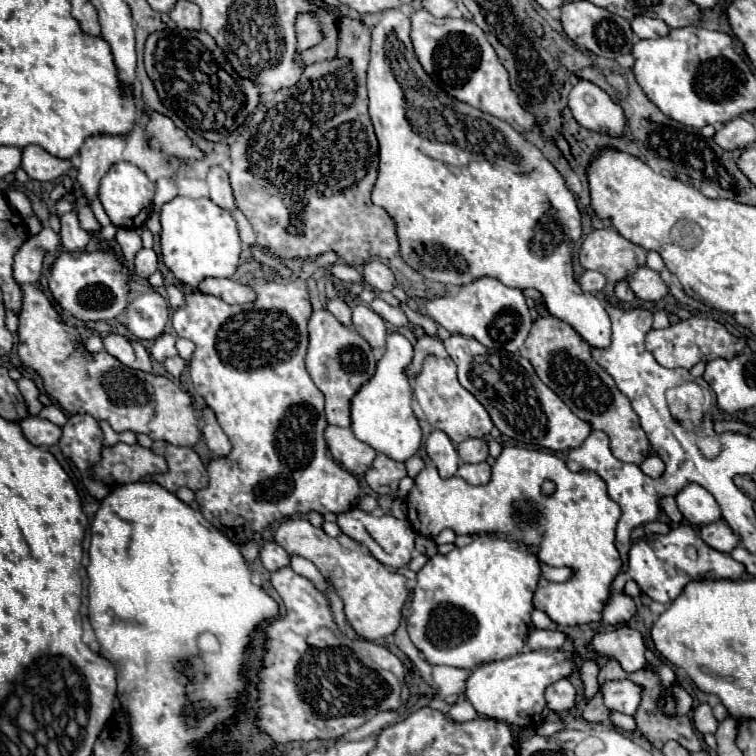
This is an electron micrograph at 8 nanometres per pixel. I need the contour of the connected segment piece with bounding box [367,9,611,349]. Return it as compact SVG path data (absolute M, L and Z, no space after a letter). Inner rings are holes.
M399 9L385 11L377 19L373 33L371 33L371 63L369 63L369 71L367 71L369 115L371 115L375 135L379 141L379 175L377 175L373 193L371 193L371 201L373 201L373 205L383 207L389 213L389 217L395 221L397 237L399 237L399 253L401 253L403 261L411 269L421 273L425 279L433 279L433 281L443 283L443 285L467 285L467 283L473 283L475 279L481 279L481 277L493 277L509 287L539 289L545 297L545 305L547 305L547 311L551 315L565 319L589 345L593 345L597 349L607 349L611 345L611 319L607 315L607 309L597 295L581 291L581 287L577 285L577 281L573 277L571 249L573 249L573 243L581 237L581 213L579 213L577 203L575 203L571 191L567 189L563 177L543 157L543 153L537 147L533 147L529 141L525 141L525 137L519 131L515 131L515 127L511 127L507 121L497 119L497 117L493 117L493 115L489 115L473 105L467 105L449 93L443 93L443 89L421 67L421 63L413 51L413 43L411 43L409 35L411 35L409 17L403 15Z

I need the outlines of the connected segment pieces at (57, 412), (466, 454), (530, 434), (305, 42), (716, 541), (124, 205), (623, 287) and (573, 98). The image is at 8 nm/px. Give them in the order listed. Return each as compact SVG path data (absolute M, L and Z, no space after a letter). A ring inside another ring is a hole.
M47 405L47 407L43 407L43 409L37 413L37 417L47 419L47 421L59 425L59 427L63 427L65 421L67 421L67 417L63 415L63 411L61 411L57 405Z
M465 439L457 443L457 453L463 463L481 463L487 459L487 443L483 439Z
M449 335L445 341L449 357L459 369L459 383L475 395L475 399L487 409L495 427L517 441L551 449L569 451L579 447L589 433L591 425L579 419L533 371L531 363L519 353L497 351L481 345L477 339L463 335Z
M299 13L295 21L299 51L307 51L323 41L323 25L315 13Z
M723 521L701 527L699 529L699 537L709 547L713 547L715 551L721 551L721 553L731 553L739 545L739 537Z
M123 161L123 163L113 165L111 171L101 179L99 201L115 227L133 229L133 227L141 227L145 223L145 219L149 215L147 211L153 203L153 193L155 193L155 185L147 179L147 175L139 167Z
M619 281L619 283L615 285L615 297L617 297L619 303L631 303L631 301L635 299L635 293L629 289L627 283Z
M579 81L571 89L569 109L577 123L585 129L607 133L613 137L623 133L623 109L617 103L613 103L613 99L591 81Z

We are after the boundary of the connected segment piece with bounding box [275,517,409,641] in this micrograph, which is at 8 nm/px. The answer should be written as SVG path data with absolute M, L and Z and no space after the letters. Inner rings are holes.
M303 517L285 519L275 533L275 541L289 555L309 559L323 573L323 577L333 583L337 595L343 599L347 621L359 637L377 641L389 637L399 627L401 609L409 595L405 589L405 577L389 571L385 565L373 559L359 543L355 543L347 535L333 539L323 529L313 527Z

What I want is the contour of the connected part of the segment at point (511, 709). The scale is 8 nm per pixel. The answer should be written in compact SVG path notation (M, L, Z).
M561 651L519 653L471 669L469 679L465 683L465 697L477 709L479 715L501 719L519 729L537 727L543 719L543 709L545 709L545 697L543 697L545 687L557 679L567 677L571 671L573 671L573 663L571 663L571 655L567 653Z

